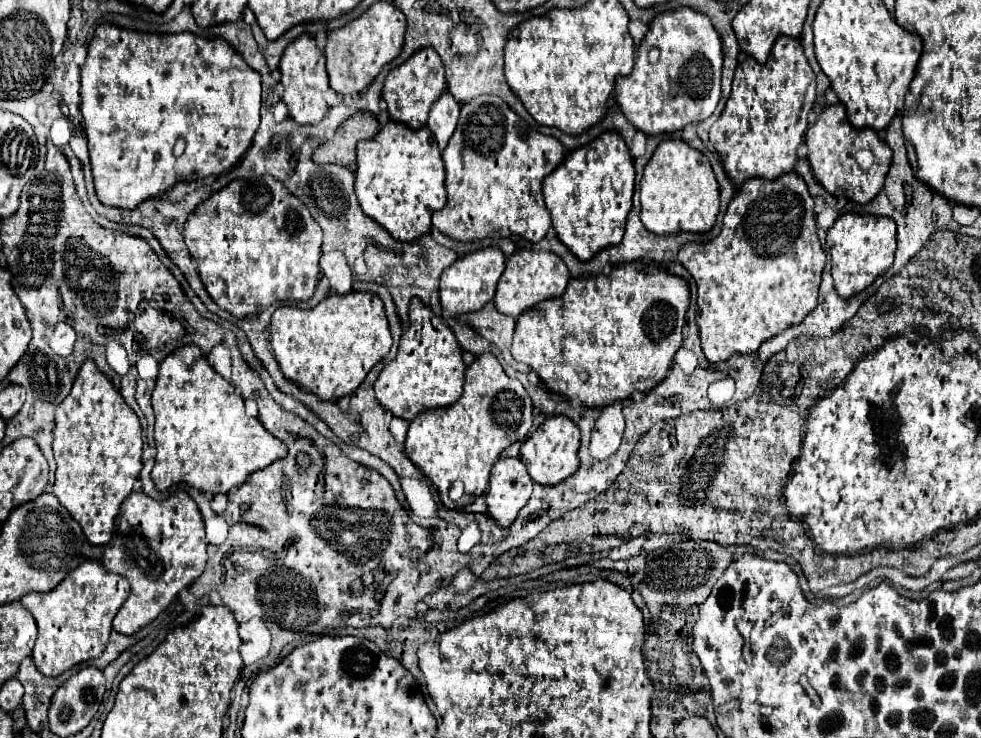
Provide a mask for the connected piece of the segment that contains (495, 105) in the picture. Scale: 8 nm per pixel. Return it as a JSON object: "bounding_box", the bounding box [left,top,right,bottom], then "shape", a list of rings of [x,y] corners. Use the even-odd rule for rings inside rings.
{"bounding_box":[433,96,565,242],"shape":[[[479,96],[463,104],[457,130],[443,150],[447,204],[433,214],[433,226],[461,242],[513,234],[539,242],[551,226],[541,182],[563,158],[565,148],[557,138],[531,130],[499,96]]]}

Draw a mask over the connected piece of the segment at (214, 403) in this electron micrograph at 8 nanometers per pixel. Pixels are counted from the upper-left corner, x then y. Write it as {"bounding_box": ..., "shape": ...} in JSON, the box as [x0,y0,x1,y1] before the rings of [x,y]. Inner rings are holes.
{"bounding_box":[151,344,287,494],"shape":[[[187,344],[171,352],[161,364],[157,374],[157,386],[153,390],[155,410],[155,468],[151,478],[157,490],[167,490],[175,482],[187,482],[209,494],[227,494],[233,486],[243,484],[255,470],[269,466],[273,460],[287,456],[287,446],[271,436],[257,418],[245,414],[243,398],[237,388],[217,374],[199,346]]]}

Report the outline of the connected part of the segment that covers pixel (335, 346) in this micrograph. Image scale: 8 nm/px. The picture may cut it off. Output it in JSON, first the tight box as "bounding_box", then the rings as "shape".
{"bounding_box":[269,292,391,400],"shape":[[[349,292],[345,296],[333,294],[321,300],[315,308],[307,310],[293,306],[279,306],[273,312],[269,332],[271,332],[271,346],[281,372],[293,384],[313,392],[319,400],[337,400],[347,394],[353,394],[357,386],[365,380],[367,372],[381,358],[385,358],[391,348],[391,332],[385,318],[385,308],[379,296],[375,296],[373,292]]]}

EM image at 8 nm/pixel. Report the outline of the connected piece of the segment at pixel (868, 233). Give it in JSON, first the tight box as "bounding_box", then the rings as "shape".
{"bounding_box":[827,214,895,298],"shape":[[[843,214],[827,230],[827,246],[833,260],[835,290],[843,298],[851,298],[857,292],[871,286],[877,276],[885,274],[893,264],[895,254],[895,222],[887,216],[859,216]]]}

